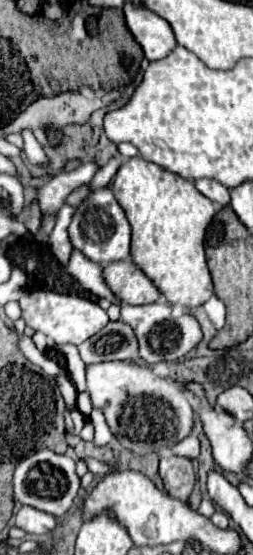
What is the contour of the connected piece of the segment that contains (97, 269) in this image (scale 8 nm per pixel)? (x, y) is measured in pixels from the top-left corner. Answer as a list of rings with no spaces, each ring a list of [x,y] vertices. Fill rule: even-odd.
[[[72,249],[70,253],[70,259],[66,263],[66,271],[70,277],[74,277],[78,281],[78,285],[96,295],[96,297],[102,297],[102,299],[108,299],[110,303],[114,305],[120,305],[120,301],[114,297],[114,293],[110,291],[110,287],[106,285],[104,281],[104,275],[102,275],[102,265],[100,263],[94,263],[90,261],[88,257],[84,257],[78,249]]]

